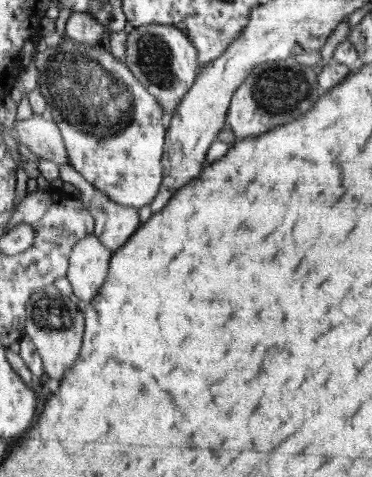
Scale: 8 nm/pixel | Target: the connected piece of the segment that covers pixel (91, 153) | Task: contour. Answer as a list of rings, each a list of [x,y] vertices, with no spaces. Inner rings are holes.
[[[41,40],[38,48],[40,53],[36,54],[35,60],[39,71],[39,93],[46,98],[47,115],[60,127],[71,166],[120,205],[139,209],[152,204],[164,181],[164,147],[168,131],[164,109],[157,97],[134,77],[124,60],[111,55],[104,42],[88,49],[86,45],[68,40],[58,48],[50,48]]]

